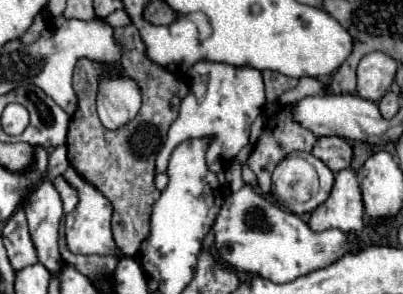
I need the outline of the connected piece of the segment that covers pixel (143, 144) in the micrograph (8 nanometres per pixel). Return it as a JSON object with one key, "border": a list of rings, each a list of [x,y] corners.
{"border":[[[135,25],[119,27],[115,31],[117,31],[117,39],[125,49],[123,53],[125,73],[137,79],[143,91],[141,111],[125,127],[117,131],[105,129],[97,119],[97,111],[95,111],[101,67],[89,59],[81,59],[75,65],[75,73],[73,73],[73,89],[77,93],[79,105],[69,123],[67,149],[69,149],[69,163],[81,173],[81,177],[87,183],[97,187],[113,203],[111,227],[113,227],[115,243],[123,255],[135,257],[139,253],[141,241],[149,233],[151,205],[159,195],[157,187],[153,185],[155,155],[161,149],[161,143],[165,141],[169,125],[173,123],[173,119],[177,119],[179,103],[187,95],[187,83],[147,57],[145,43]]]}

